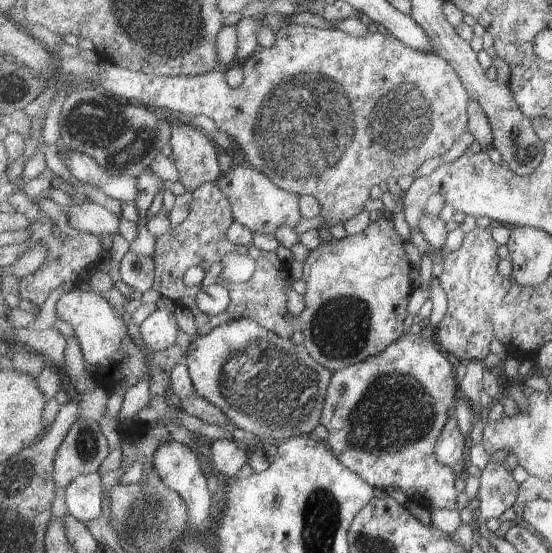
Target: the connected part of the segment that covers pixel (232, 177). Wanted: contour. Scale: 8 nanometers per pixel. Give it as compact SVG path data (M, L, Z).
M235 162L229 172L221 174L217 183L230 199L235 220L254 232L274 235L278 227L288 225L294 228L303 218L300 195L280 188L266 173L245 162Z

